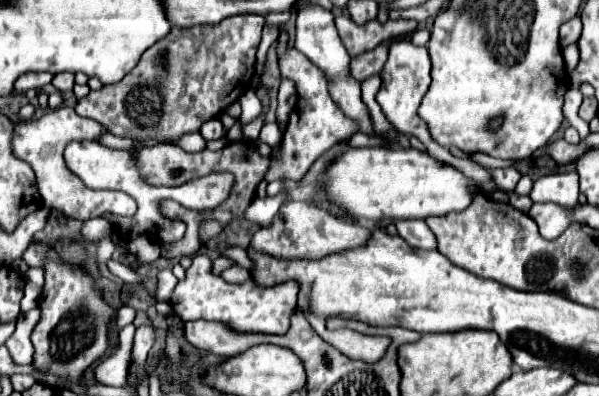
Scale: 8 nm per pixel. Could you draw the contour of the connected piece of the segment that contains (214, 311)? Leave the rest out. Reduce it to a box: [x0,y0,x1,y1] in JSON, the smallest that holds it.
[170,254,300,334]

